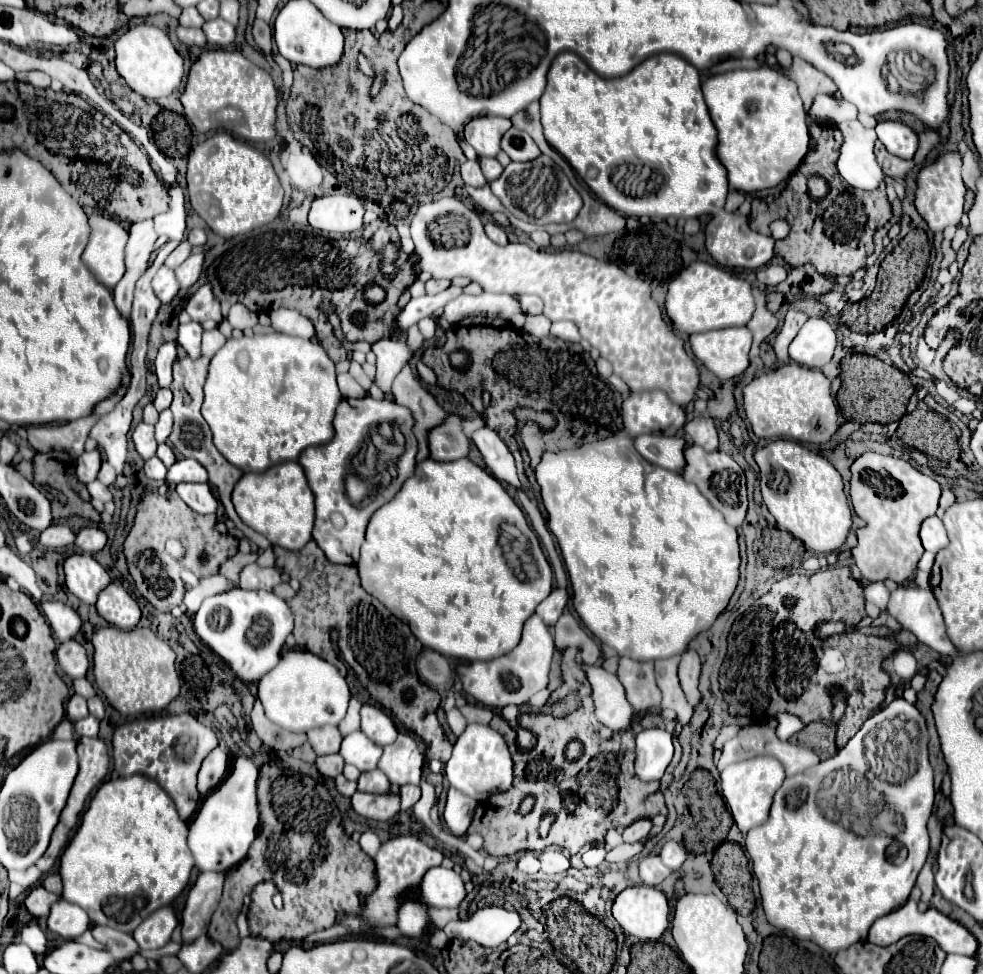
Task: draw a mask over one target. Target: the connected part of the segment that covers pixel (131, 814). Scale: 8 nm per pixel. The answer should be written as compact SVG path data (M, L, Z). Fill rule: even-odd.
M133 775L133 777L119 777L119 779L111 779L107 783L103 783L99 787L99 791L95 793L89 809L83 813L83 819L81 819L81 825L77 829L77 833L73 835L71 843L65 847L63 855L61 855L61 865L59 865L59 873L61 873L61 879L63 879L63 899L69 901L69 903L75 903L79 907L83 907L91 919L93 925L107 925L107 927L113 927L117 931L125 931L125 933L133 933L137 929L137 925L147 919L153 911L161 909L161 907L167 907L171 905L179 895L181 891L187 887L189 883L189 877L191 877L191 871L193 871L193 855L187 847L187 823L177 815L175 811L175 805L173 801L169 799L169 795L151 779L147 777L141 777L141 775Z

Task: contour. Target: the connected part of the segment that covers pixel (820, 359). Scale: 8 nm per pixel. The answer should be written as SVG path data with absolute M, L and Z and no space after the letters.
M811 317L789 345L789 357L799 365L821 369L833 359L835 347L837 335L831 323L823 317Z

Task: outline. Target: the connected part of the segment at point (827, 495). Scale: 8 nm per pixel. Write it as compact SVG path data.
M777 439L777 441L771 441L767 447L759 449L755 453L755 461L761 469L761 495L765 495L763 501L769 513L777 519L779 529L789 531L795 539L803 541L807 549L815 553L825 553L825 555L837 551L847 541L847 535L851 529L851 507L847 503L845 485L839 471L823 455L811 451L801 443Z

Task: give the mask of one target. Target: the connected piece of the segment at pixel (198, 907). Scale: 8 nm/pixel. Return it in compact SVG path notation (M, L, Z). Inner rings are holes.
M201 873L189 891L187 905L181 913L181 934L183 943L193 943L207 931L209 919L221 899L223 873Z

